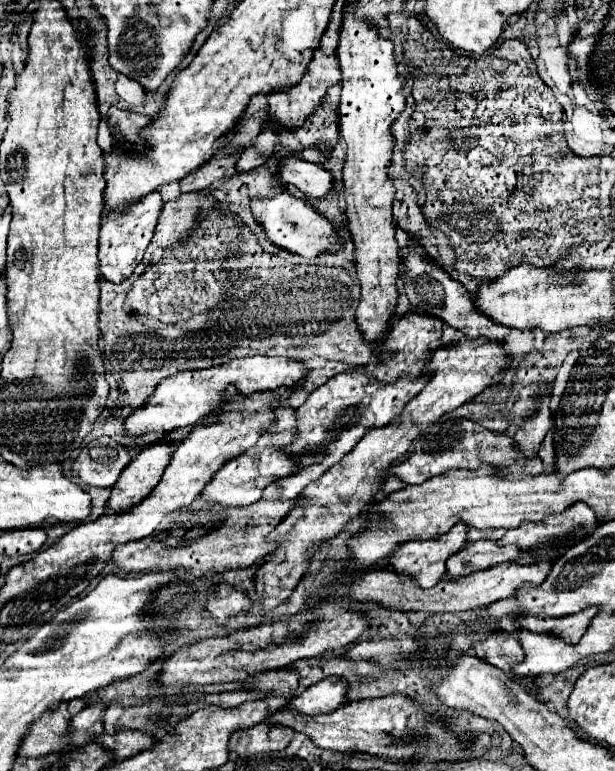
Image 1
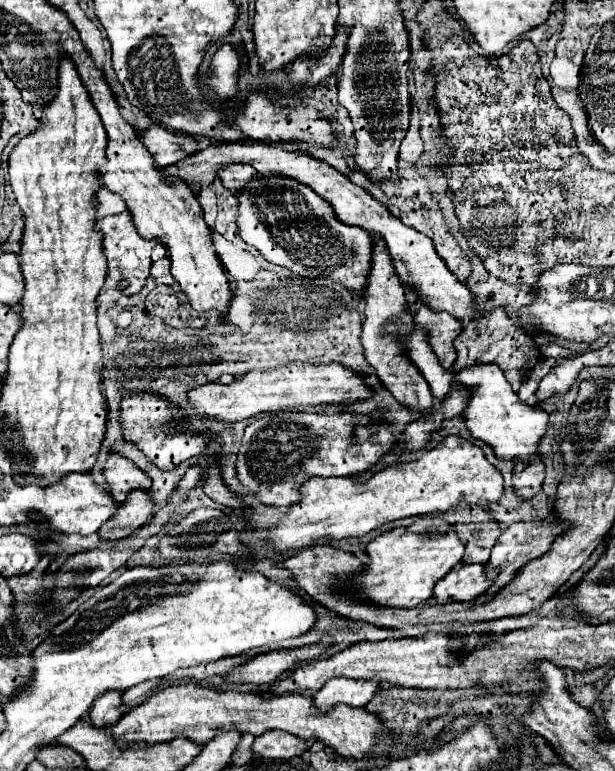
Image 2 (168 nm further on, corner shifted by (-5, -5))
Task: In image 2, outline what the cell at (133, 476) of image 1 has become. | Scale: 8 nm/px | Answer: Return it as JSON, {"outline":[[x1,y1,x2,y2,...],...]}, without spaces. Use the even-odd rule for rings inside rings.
{"outline":[[144,488,132,490,126,496,126,500,118,506,116,514,102,524,98,536,108,540,118,540,134,534,134,530,138,530,140,524,144,524,152,516,152,508,154,508,154,500,148,490]]}

